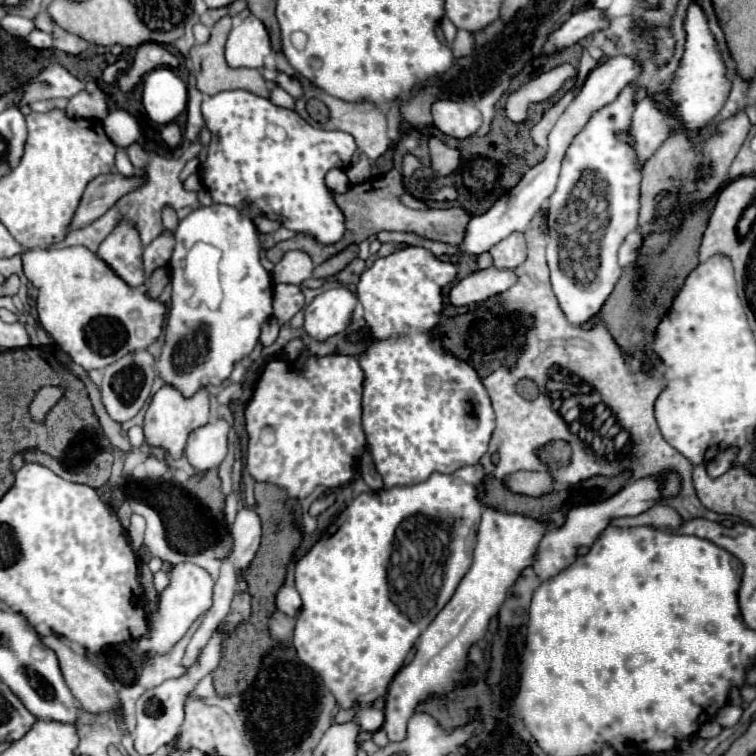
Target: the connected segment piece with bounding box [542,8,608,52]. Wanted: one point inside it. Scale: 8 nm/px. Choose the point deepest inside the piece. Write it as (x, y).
(579, 25)

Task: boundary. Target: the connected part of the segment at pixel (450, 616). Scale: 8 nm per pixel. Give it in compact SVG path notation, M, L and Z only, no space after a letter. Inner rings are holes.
M486 508L482 514L482 522L480 522L480 530L478 530L478 544L474 548L474 560L472 566L468 570L468 574L462 578L462 582L458 584L454 596L450 598L450 602L438 612L438 616L432 620L432 624L422 632L422 636L418 638L416 644L416 654L414 660L406 666L402 666L398 670L398 674L394 676L394 680L390 682L390 690L386 696L386 708L384 708L384 730L388 732L390 742L398 742L406 736L406 722L410 720L414 708L426 698L426 696L434 696L434 694L444 694L448 690L454 688L454 684L462 682L462 668L468 662L468 650L472 644L476 644L480 638L484 638L484 632L488 628L488 622L494 614L498 614L502 602L506 600L508 590L514 586L516 578L520 576L520 572L526 566L532 566L532 556L534 550L538 546L538 542L542 540L546 532L546 526L526 518L522 514L508 514L508 512L500 512L494 508Z

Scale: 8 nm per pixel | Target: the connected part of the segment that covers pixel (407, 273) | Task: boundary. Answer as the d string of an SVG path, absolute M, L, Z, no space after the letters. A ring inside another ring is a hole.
M406 246L384 258L376 258L356 284L364 320L372 334L372 342L358 356L364 372L362 426L376 470L384 478L384 488L420 484L428 480L432 472L452 474L460 466L478 464L488 450L494 430L490 396L476 370L468 362L448 354L434 332L444 320L442 290L456 278L456 274L458 264L442 260L422 246Z

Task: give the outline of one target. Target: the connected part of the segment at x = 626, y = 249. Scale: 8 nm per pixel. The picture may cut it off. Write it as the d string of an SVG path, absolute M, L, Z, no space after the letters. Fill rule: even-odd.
M634 230L634 232L630 232L626 236L626 240L622 242L620 252L618 252L618 262L620 262L622 268L630 266L638 258L638 250L642 246L642 238L644 238L644 234L640 230Z

